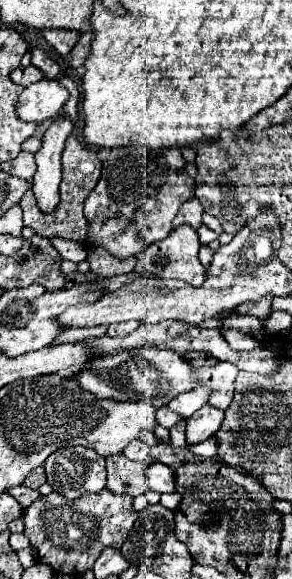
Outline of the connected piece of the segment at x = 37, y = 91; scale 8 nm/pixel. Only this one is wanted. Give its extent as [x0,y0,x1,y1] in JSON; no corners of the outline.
[17,79,69,121]

